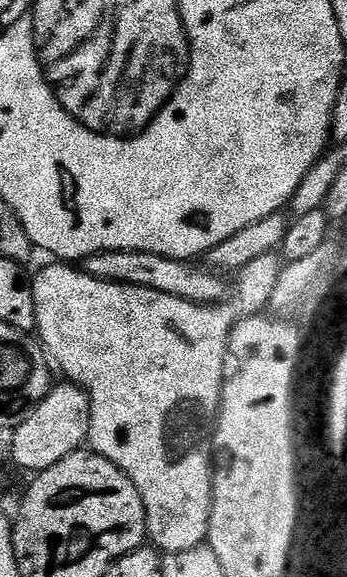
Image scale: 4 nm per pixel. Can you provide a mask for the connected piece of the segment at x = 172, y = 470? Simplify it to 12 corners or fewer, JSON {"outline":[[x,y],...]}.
{"outline":[[259,256],[216,304],[32,279],[88,445],[165,554],[209,536],[229,333],[273,301]]}

